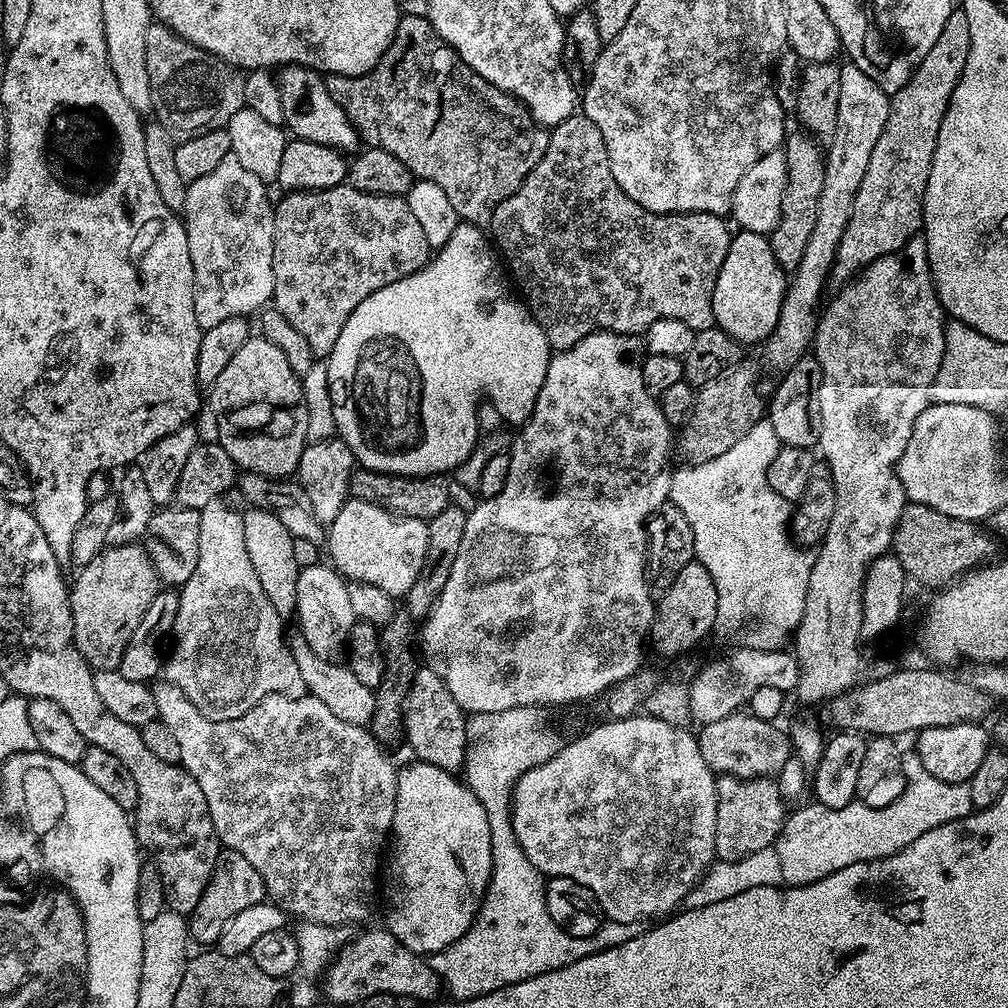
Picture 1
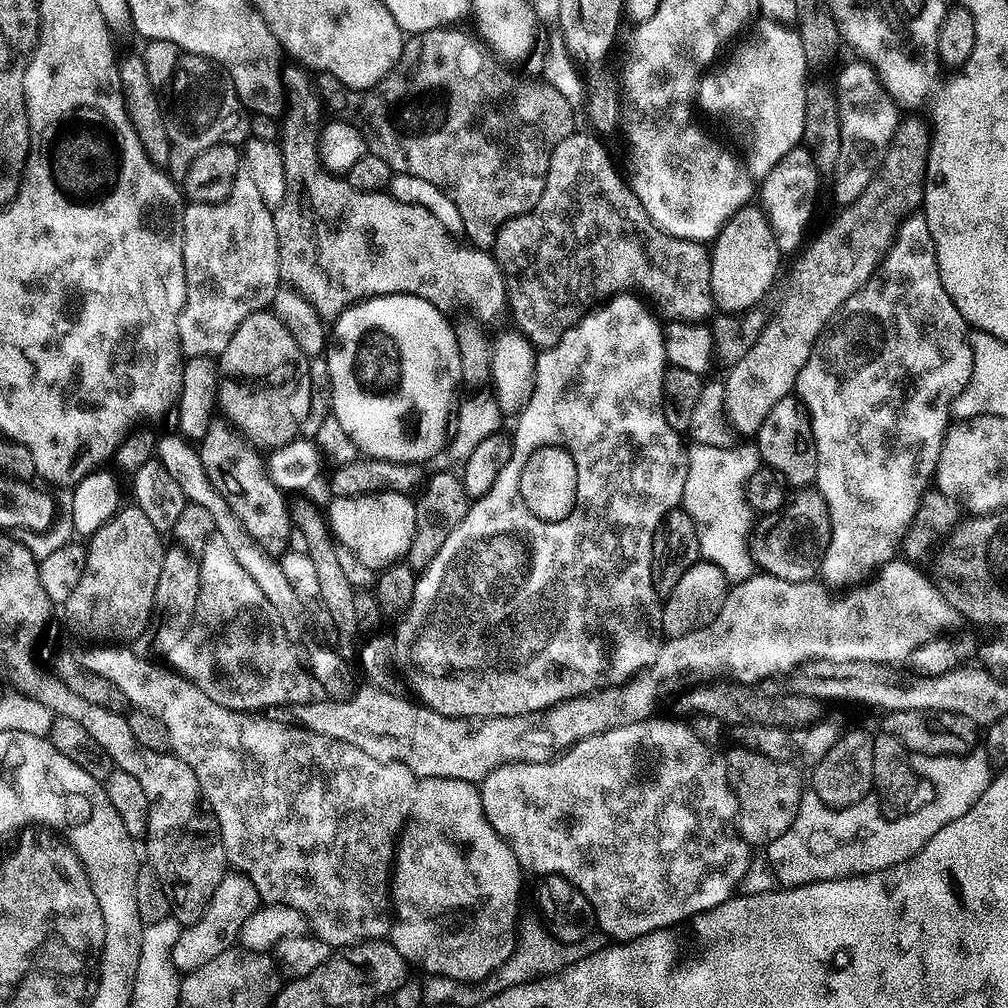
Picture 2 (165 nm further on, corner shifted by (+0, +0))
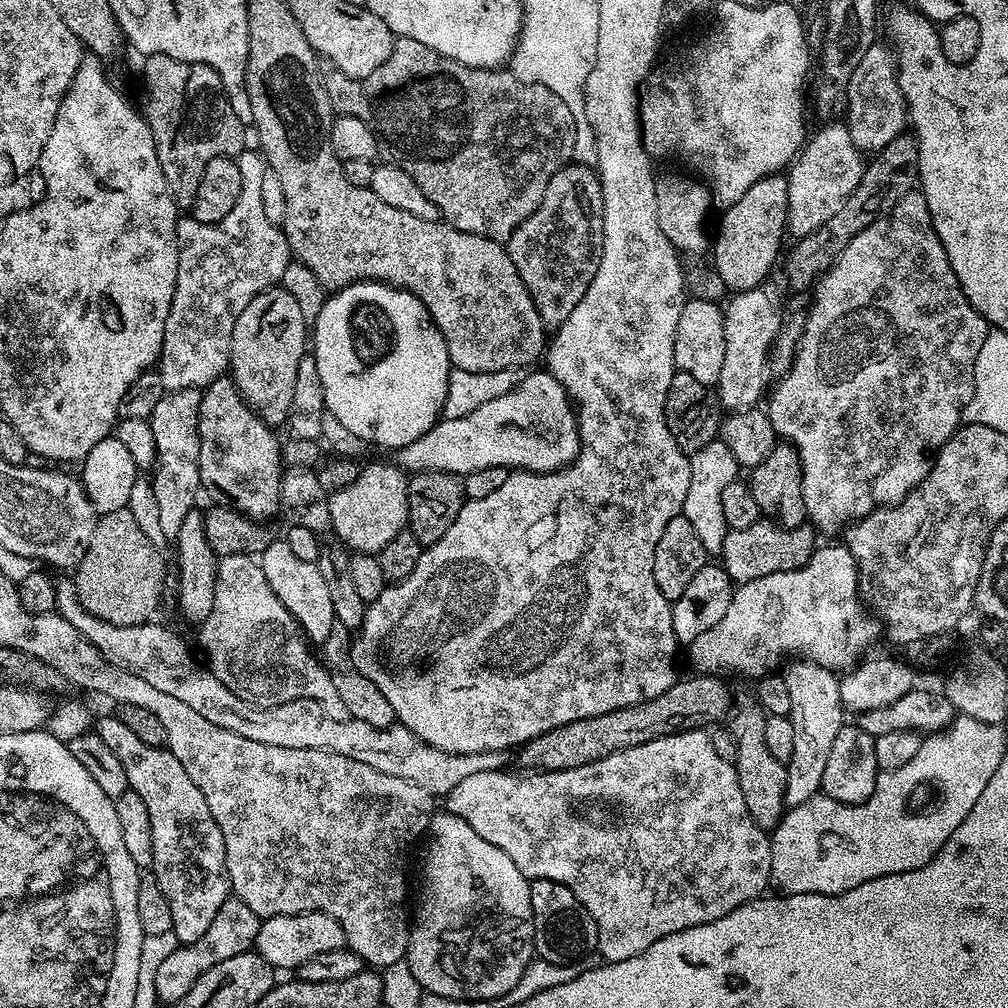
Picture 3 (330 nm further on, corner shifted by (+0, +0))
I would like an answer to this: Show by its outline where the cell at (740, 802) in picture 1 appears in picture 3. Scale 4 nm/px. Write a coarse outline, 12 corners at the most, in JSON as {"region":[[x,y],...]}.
{"region":[[751,695],[726,727],[746,810],[771,830],[786,811],[788,769],[766,746],[766,713]]}

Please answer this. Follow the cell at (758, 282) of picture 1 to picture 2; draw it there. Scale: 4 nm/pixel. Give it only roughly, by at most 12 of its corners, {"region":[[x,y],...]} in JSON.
{"region":[[739,208],[711,241],[724,314],[763,301],[782,259],[764,209]]}

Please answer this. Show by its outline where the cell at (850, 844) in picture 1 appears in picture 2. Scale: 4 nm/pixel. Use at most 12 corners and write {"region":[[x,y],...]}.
{"region":[[988,755],[912,756],[932,801],[897,820],[806,790],[767,845],[777,885],[881,872],[962,818]]}

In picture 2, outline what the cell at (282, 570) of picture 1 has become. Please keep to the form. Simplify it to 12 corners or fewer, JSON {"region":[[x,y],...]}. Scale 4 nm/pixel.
{"region":[[213,419],[198,451],[214,490],[277,558],[294,527],[261,453]]}

